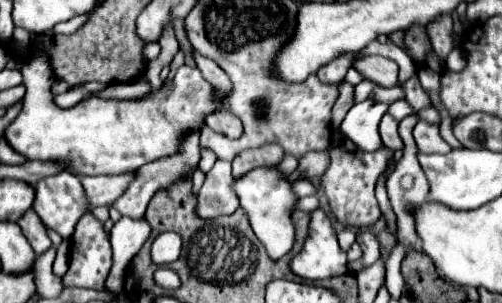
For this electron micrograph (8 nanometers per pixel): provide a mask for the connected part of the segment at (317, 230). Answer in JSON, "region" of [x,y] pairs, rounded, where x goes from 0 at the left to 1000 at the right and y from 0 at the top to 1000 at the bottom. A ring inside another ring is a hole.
{"region":[[[631,690],[620,710],[616,782],[604,828],[580,861],[580,894],[616,927],[691,901],[691,835],[671,802],[659,716],[643,690]]]}

